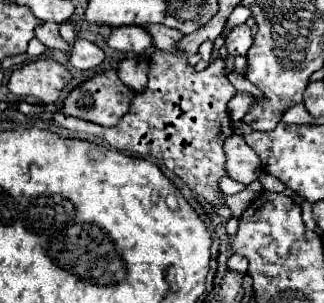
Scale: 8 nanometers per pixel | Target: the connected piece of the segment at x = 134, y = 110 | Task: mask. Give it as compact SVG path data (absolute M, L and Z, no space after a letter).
M156 51L152 57L148 57L148 63L148 85L144 91L136 93L128 115L124 115L116 127L104 129L64 113L52 113L52 119L66 129L100 135L118 151L156 157L208 203L214 207L226 205L228 195L222 193L218 181L226 177L224 139L234 133L228 101L238 93L224 73L226 63L222 59L214 59L208 63L208 67L196 71L182 57L166 51Z

